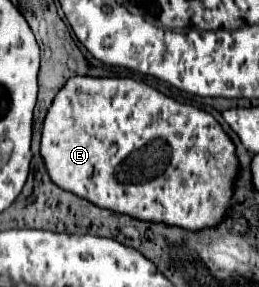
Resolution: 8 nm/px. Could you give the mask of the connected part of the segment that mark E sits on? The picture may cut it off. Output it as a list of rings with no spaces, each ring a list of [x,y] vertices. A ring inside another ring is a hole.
[[[70,77],[66,81],[66,85],[58,91],[58,95],[54,97],[46,117],[44,117],[44,125],[42,125],[42,137],[40,137],[40,155],[44,161],[44,167],[52,179],[54,185],[58,185],[64,191],[70,191],[74,195],[80,195],[82,199],[94,203],[96,207],[102,209],[110,209],[114,213],[122,213],[128,215],[132,219],[138,221],[148,221],[148,223],[164,223],[170,227],[182,227],[186,231],[200,231],[206,227],[216,227],[226,211],[230,209],[230,201],[234,197],[234,183],[236,177],[240,173],[240,163],[236,157],[236,147],[232,143],[232,139],[224,133],[222,125],[206,111],[186,105],[186,103],[178,103],[166,95],[162,95],[160,91],[152,89],[150,85],[142,83],[142,81],[134,81],[128,77]],[[132,153],[136,155],[136,171],[118,171],[120,163],[124,163],[124,159],[128,159]]]

